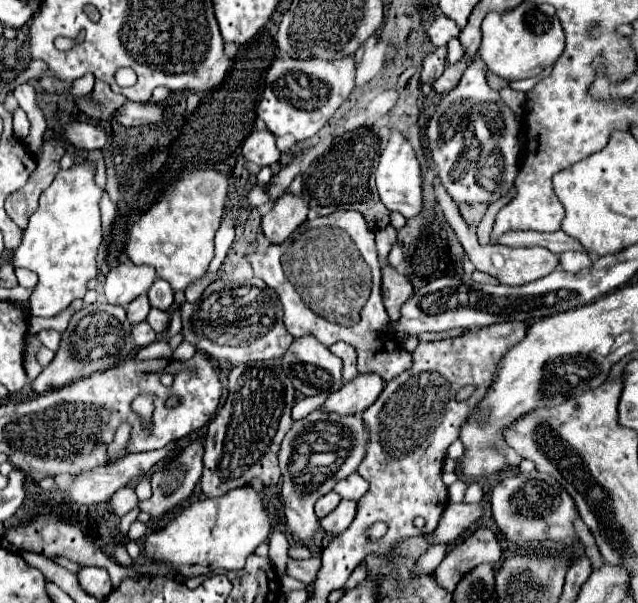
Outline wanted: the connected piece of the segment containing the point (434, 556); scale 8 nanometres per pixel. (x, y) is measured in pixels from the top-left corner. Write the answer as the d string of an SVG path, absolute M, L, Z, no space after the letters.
M430 547L428 553L418 559L418 565L416 565L418 571L422 571L422 573L434 571L434 567L444 559L446 551L448 551L448 547Z

